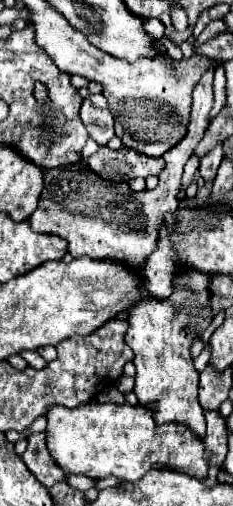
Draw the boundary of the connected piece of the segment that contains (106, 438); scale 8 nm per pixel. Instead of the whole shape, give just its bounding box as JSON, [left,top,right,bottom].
[46,404,208,482]

